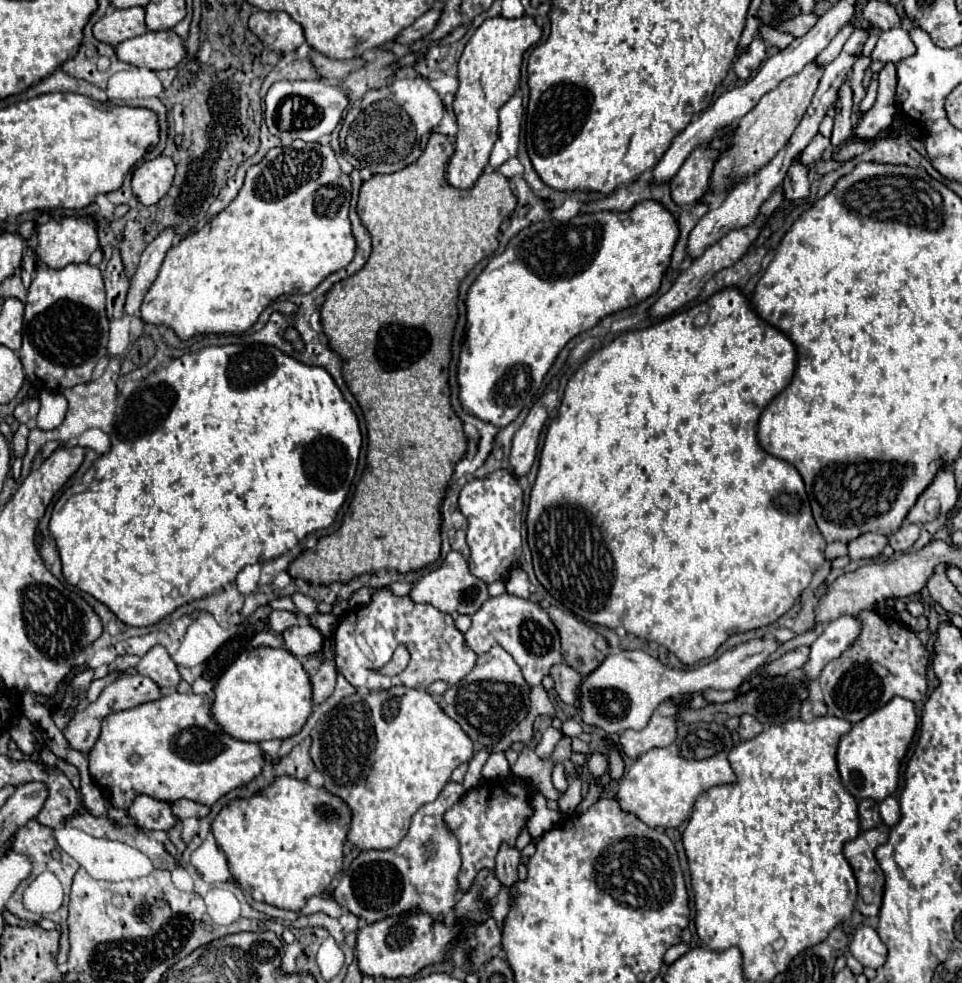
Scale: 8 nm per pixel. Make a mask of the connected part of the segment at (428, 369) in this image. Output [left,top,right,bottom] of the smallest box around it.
[288,133,518,585]

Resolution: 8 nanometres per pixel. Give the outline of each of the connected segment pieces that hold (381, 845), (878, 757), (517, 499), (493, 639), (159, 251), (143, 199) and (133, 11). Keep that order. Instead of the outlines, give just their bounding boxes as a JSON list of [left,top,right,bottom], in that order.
[[310,685,472,849],[838,697,918,803],[460,471,522,583],[464,593,564,687],[124,229,174,315],[132,155,176,205],[92,7,146,47]]

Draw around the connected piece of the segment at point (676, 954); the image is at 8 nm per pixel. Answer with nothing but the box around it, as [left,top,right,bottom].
[664,943,690,965]

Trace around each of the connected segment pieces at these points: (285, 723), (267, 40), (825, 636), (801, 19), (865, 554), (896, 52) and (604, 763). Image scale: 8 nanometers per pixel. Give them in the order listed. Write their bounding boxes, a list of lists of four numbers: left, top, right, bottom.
[[214,647,314,743],[250,11,306,53],[804,615,862,677],[778,15,818,37],[848,533,888,561],[872,27,916,65],[588,753,608,779]]

